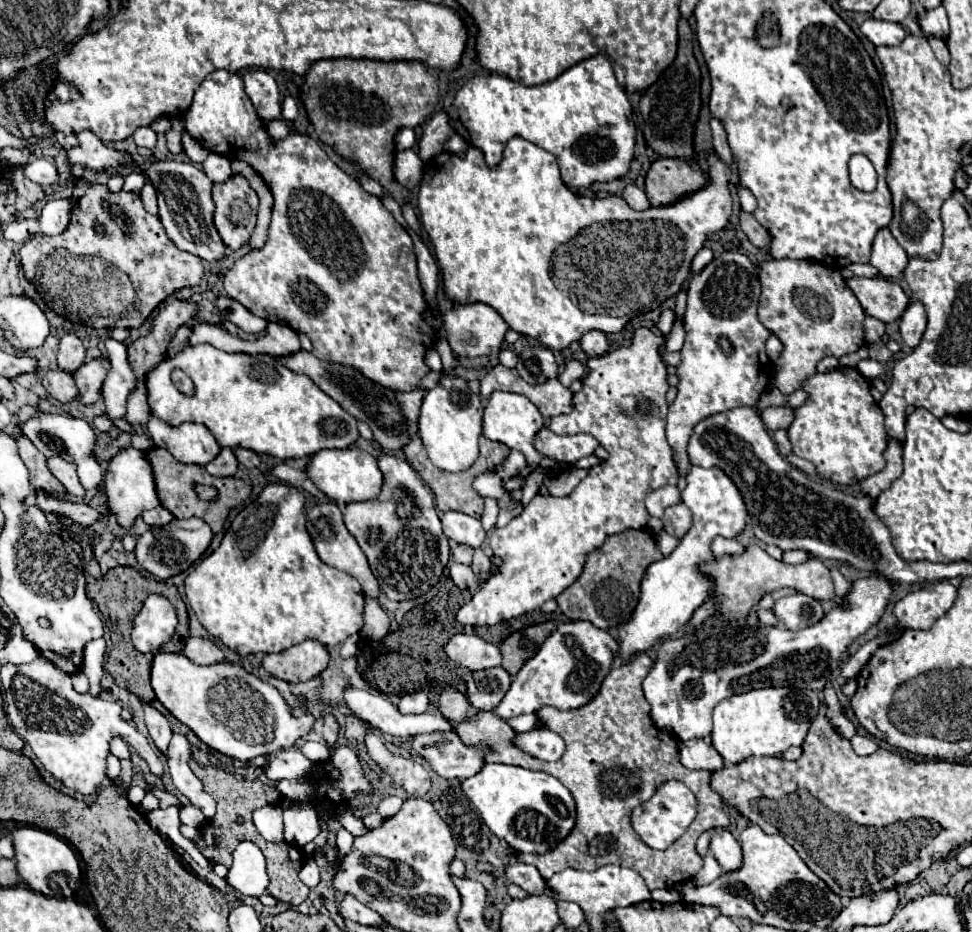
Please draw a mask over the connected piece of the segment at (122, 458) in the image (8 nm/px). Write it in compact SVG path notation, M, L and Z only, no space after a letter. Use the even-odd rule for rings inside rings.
M125 447L119 449L107 465L105 473L105 491L109 495L109 507L111 513L117 517L117 523L121 527L131 527L135 519L143 513L143 509L153 509L159 505L157 491L155 491L155 481L153 481L153 469L147 459L145 451L139 451L135 447Z

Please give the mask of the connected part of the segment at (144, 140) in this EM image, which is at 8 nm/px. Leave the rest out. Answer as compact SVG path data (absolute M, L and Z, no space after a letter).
M139 127L135 133L133 133L133 139L139 147L147 147L147 149L153 149L155 143L157 143L157 135L151 127Z

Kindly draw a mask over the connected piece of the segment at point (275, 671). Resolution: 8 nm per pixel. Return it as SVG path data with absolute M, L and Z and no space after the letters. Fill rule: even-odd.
M305 639L281 653L265 655L263 667L273 677L287 683L301 683L321 675L321 671L329 665L331 655L325 645L315 639Z

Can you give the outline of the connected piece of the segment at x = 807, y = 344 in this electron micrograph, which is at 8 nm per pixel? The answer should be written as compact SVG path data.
M771 259L761 263L759 281L763 287L759 299L761 323L785 345L777 359L773 385L789 395L797 391L807 377L815 373L817 361L831 355L835 359L855 353L863 343L865 311L839 271L827 269L815 261Z

